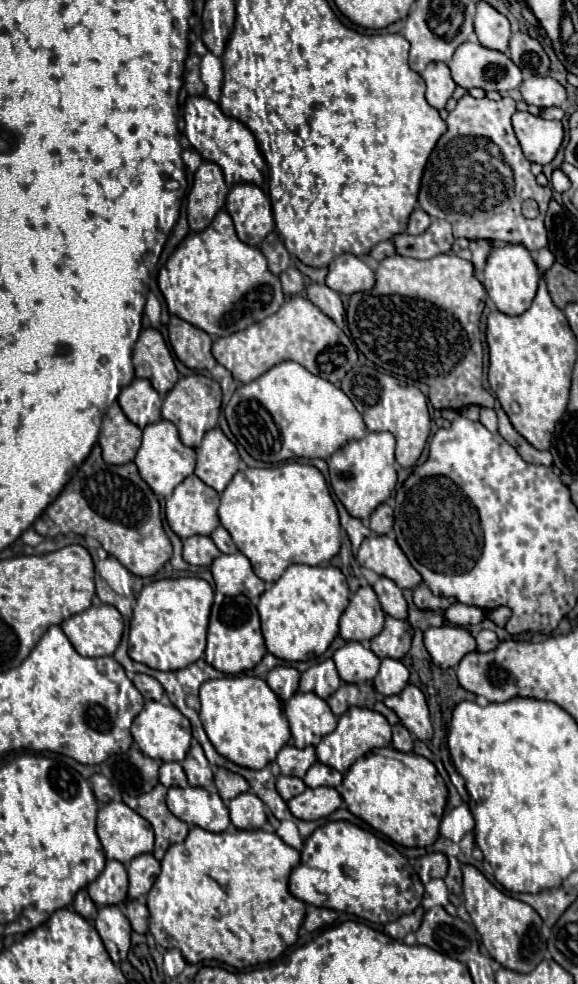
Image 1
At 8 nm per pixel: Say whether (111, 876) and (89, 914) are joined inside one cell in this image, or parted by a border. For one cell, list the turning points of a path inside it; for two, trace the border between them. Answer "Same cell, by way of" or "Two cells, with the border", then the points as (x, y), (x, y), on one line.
Two cells, with the border (86, 889), (89, 893), (90, 899), (93, 900), (93, 902), (98, 907)

